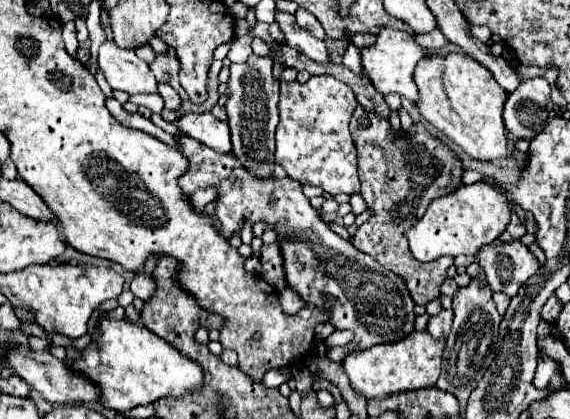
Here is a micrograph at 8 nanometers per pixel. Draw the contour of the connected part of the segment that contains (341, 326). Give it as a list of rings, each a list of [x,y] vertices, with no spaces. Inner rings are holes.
[[[182,136],[176,138],[180,142],[178,150],[190,160],[190,170],[180,178],[180,186],[184,194],[192,194],[198,188],[208,188],[214,186],[218,188],[218,206],[216,206],[216,216],[222,224],[222,236],[230,238],[234,232],[242,232],[244,222],[260,222],[266,220],[268,228],[278,232],[278,240],[282,244],[282,256],[284,256],[284,270],[286,270],[286,280],[288,288],[298,292],[306,304],[324,308],[332,314],[330,322],[338,330],[352,330],[354,332],[354,342],[358,344],[358,350],[376,346],[376,344],[386,344],[386,342],[396,342],[414,332],[414,302],[404,286],[404,280],[390,270],[384,270],[376,260],[372,260],[368,254],[356,250],[350,240],[342,240],[336,232],[330,230],[330,226],[318,216],[318,212],[310,206],[310,200],[302,194],[302,184],[292,180],[292,178],[268,178],[268,182],[252,182],[240,166],[236,166],[236,156],[234,154],[216,154],[212,148],[204,146],[202,142],[196,142],[194,138]]]

